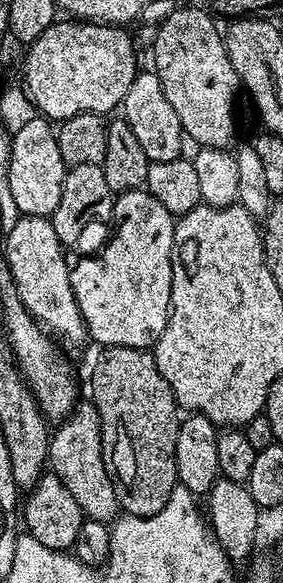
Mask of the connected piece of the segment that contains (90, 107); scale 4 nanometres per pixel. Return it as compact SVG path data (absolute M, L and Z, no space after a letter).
M62 19L48 26L48 30L25 49L24 91L31 104L51 122L61 122L85 112L107 114L113 108L115 111L140 71L133 38L125 27L117 24Z

